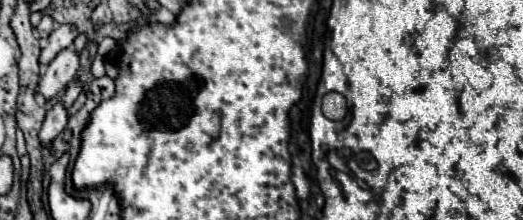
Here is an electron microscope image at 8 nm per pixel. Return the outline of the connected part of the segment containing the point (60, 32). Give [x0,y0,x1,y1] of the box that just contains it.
[40,24,78,64]

